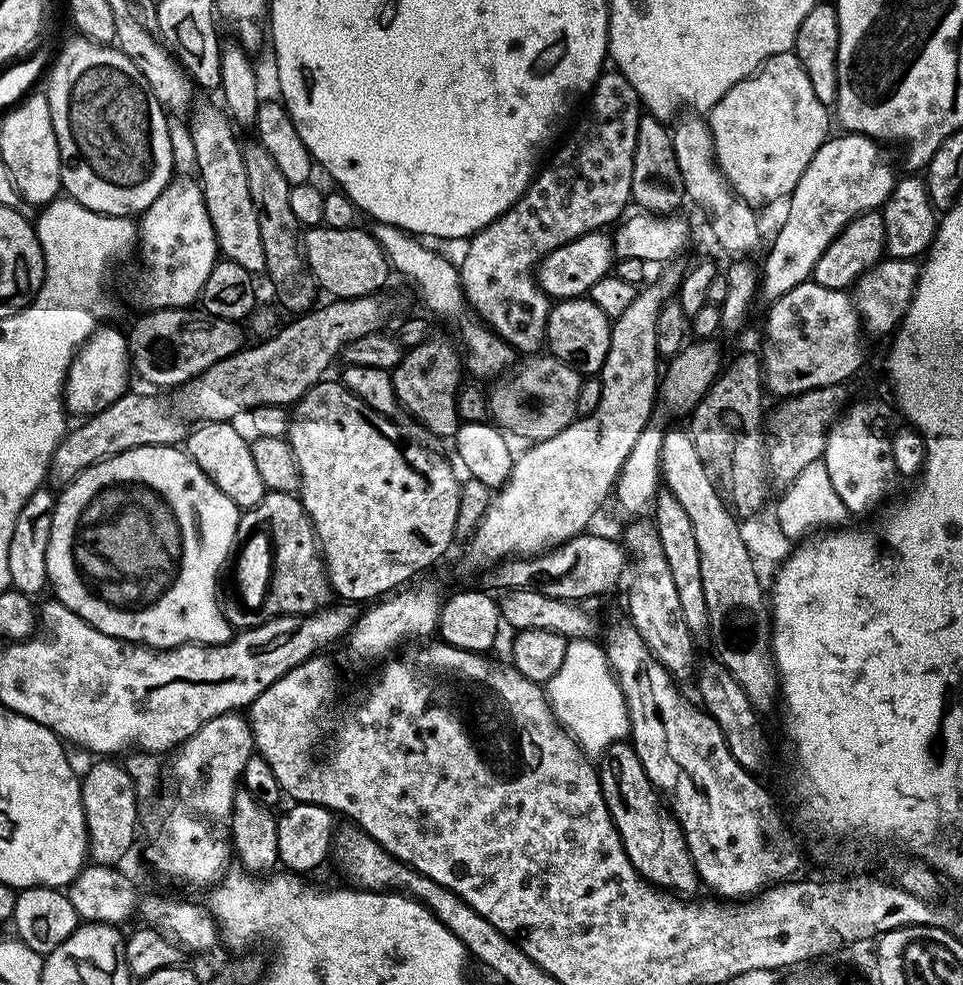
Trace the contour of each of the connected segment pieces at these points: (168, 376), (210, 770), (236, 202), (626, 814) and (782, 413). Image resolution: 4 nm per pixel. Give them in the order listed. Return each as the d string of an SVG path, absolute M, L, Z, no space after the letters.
M157 308L143 313L144 316L136 325L132 332L127 333L128 349L127 355L130 357L130 368L136 372L148 384L157 384L160 388L172 388L183 386L189 380L206 371L214 362L222 362L222 358L230 358L234 353L245 347L244 332L239 323L235 320L218 318L211 316L208 312L190 308Z
M239 711L227 712L218 718L210 718L206 726L199 728L189 740L179 745L176 754L172 760L172 784L176 787L176 804L166 805L164 813L157 818L156 825L149 830L144 856L154 871L161 872L180 884L207 889L217 883L229 867L230 844L226 839L226 825L232 814L238 781L243 777L247 760L254 755L252 731L247 719Z
M197 103L190 112L190 135L196 155L194 168L195 171L200 171L198 183L204 191L206 210L210 214L210 224L214 226L221 257L230 262L238 262L238 266L242 266L242 270L247 272L263 273L266 266L266 250L262 250L258 214L254 210L254 198L250 198L250 186L246 182L242 144L241 141L236 141L237 129L219 103L199 104Z
M631 743L611 744L599 757L598 771L604 801L622 838L622 846L640 877L649 884L681 898L695 897L696 887L699 889L702 881L697 876L696 867L690 858L684 832L667 803L650 782Z
M844 384L822 386L781 399L773 412L771 409L766 420L766 453L768 474L775 483L777 480L780 486L790 485L807 465L823 457L828 429L849 403L846 389Z

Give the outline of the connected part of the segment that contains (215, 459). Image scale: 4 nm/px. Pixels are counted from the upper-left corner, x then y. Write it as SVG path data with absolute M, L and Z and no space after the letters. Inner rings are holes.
M210 420L200 422L189 431L188 439L184 441L182 447L188 453L193 462L234 502L241 510L255 510L258 502L262 502L265 494L265 486L262 477L258 474L257 467L254 466L254 456L249 437L244 437L236 429L235 423L227 420Z

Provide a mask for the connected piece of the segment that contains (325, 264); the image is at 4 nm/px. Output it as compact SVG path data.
M312 226L307 229L308 233L302 236L302 251L304 261L308 263L308 268L312 271L312 277L316 279L317 285L324 288L329 293L329 297L338 300L353 300L359 296L370 296L381 291L380 288L390 277L390 265L388 259L384 257L384 252L380 244L371 234L371 231L360 229L360 226L351 228L329 228L327 226Z

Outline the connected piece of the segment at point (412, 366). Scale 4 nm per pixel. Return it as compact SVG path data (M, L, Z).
M429 338L422 342L422 346L407 349L401 355L400 365L390 372L399 407L403 411L405 408L434 435L446 438L452 438L458 427L456 401L462 387L462 356L453 345L452 348L444 340Z

